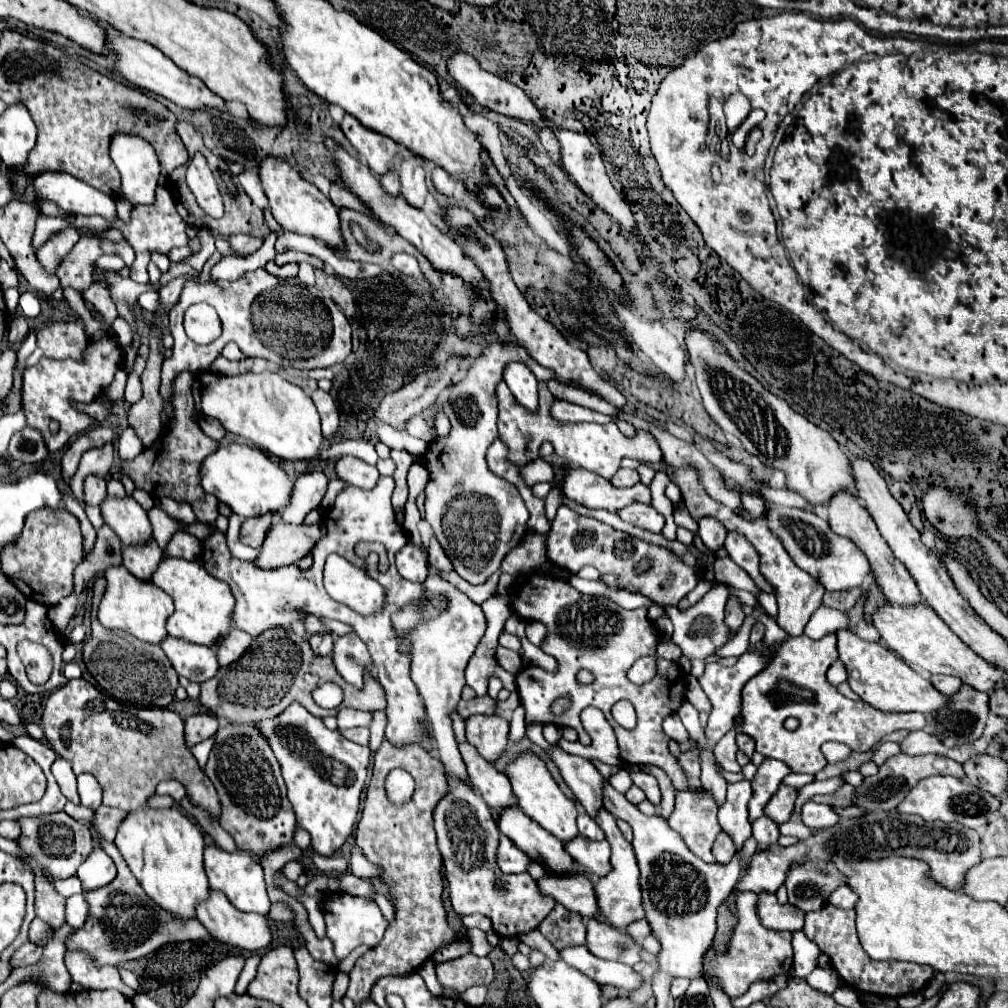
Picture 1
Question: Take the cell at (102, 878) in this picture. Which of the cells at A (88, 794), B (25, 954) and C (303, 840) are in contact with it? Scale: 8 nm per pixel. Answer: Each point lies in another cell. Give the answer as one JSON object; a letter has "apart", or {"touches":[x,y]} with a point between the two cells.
{"A":"apart","B":"apart","C":"apart"}

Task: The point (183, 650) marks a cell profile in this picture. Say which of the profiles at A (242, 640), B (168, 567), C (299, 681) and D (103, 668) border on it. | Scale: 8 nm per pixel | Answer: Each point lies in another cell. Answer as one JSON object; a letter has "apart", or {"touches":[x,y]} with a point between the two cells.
{"A":{"touches":[216,657]},"B":{"touches":[190,641]},"C":{"touches":[212,677]},"D":{"touches":[168,659]}}

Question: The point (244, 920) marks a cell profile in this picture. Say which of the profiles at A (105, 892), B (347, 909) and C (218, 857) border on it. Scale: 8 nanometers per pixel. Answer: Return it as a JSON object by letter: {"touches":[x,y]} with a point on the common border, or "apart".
{"A":{"touches":[202,925]},"B":"apart","C":{"touches":[240,909]}}

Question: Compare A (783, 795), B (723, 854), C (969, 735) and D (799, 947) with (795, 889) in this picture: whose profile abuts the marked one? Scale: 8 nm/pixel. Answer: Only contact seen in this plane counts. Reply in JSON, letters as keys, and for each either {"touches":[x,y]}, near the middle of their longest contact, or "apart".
{"A":"apart","B":"apart","C":"apart","D":"apart"}

